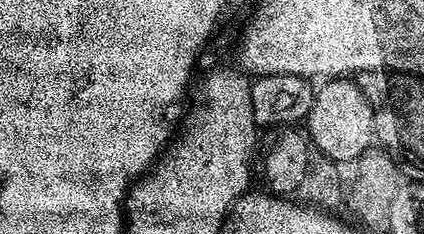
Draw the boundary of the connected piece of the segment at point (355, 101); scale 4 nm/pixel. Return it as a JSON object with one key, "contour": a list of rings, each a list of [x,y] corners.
{"contour":[[[348,76],[335,77],[324,82],[316,90],[313,106],[307,118],[307,137],[324,157],[338,163],[353,163],[374,144],[375,122],[373,108],[357,86],[356,80]]]}

